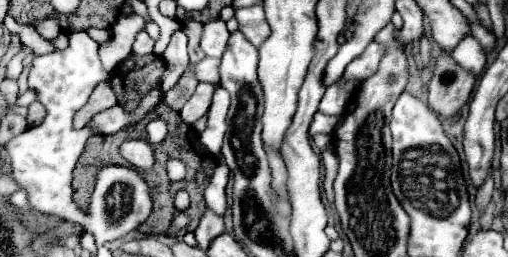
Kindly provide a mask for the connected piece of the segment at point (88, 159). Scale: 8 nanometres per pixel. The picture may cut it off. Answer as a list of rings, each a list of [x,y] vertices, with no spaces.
[[[140,121],[134,125],[126,125],[113,135],[93,135],[85,145],[84,151],[78,160],[73,172],[73,179],[88,179],[88,175],[96,175],[97,165],[120,165],[130,167],[131,165],[118,155],[118,145],[124,139],[132,137],[146,137],[146,125]]]

